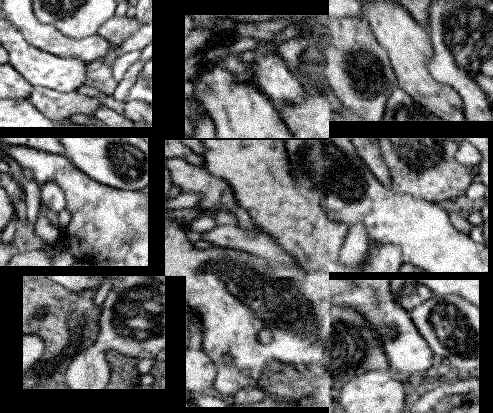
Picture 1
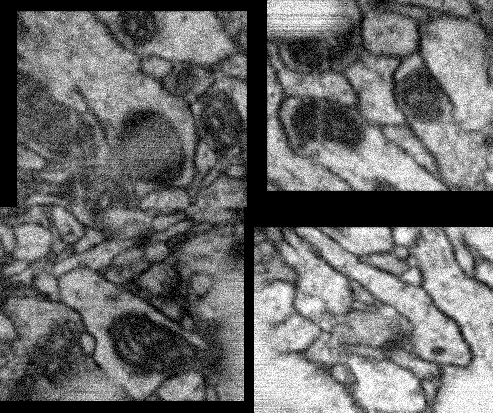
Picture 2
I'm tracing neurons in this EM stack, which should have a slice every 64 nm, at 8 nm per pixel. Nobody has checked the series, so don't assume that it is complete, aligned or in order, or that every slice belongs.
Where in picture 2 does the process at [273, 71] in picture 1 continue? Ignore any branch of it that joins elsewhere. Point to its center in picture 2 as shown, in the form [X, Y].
[489, 273]

